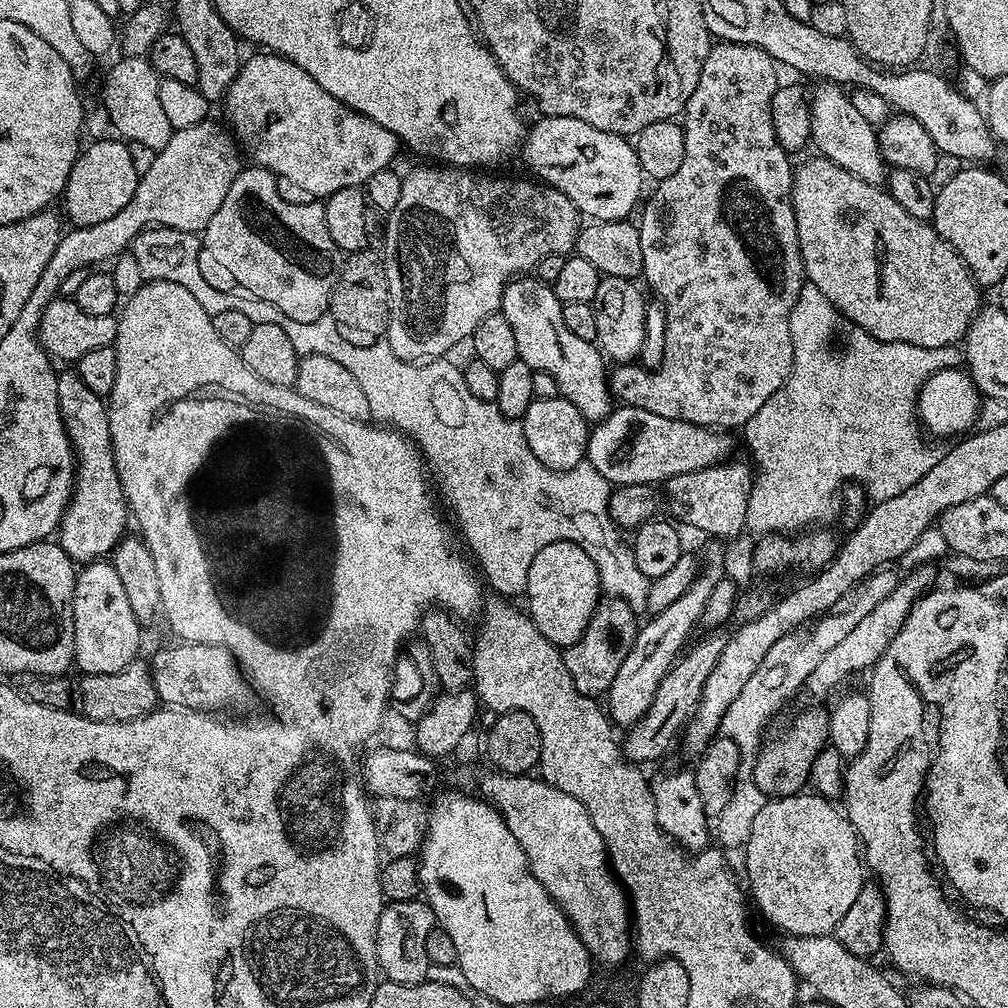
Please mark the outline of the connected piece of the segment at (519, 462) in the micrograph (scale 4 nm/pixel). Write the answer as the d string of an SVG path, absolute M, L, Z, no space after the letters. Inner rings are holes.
M154 226L140 232L133 240L130 250L145 279L172 281L185 286L208 312L242 310L242 314L250 318L252 325L282 326L282 330L290 334L290 342L299 356L322 354L322 358L334 358L334 362L346 366L346 370L354 374L358 386L362 386L366 394L366 402L370 402L371 419L377 425L405 433L420 449L427 467L431 471L432 468L436 471L436 476L444 487L444 496L448 499L449 506L456 511L456 516L460 519L460 528L464 531L473 554L480 559L479 567L482 569L483 579L487 585L489 582L498 591L495 593L523 593L528 586L530 562L534 562L538 550L542 550L542 546L550 546L550 542L569 540L582 546L582 550L590 554L598 570L601 589L607 595L622 598L637 616L647 611L651 581L642 570L638 569L629 541L626 538L624 540L623 531L617 527L608 513L608 499L612 497L613 485L609 484L606 478L602 478L602 474L598 474L598 470L594 470L594 466L587 462L574 466L569 472L552 472L546 466L542 466L542 462L534 458L526 442L523 423L501 414L496 403L474 398L474 394L466 390L463 371L459 367L455 368L450 362L451 359L433 358L420 363L400 360L386 342L355 344L354 341L347 340L352 338L345 335L330 314L325 314L322 318L314 318L314 322L294 322L294 318L286 318L286 314L282 314L278 306L270 306L270 302L262 298L241 294L239 291L220 292L202 272L200 264L202 240L197 233Z

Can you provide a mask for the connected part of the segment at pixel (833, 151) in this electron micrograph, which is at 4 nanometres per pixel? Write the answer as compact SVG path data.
M820 82L810 92L812 110L812 138L816 144L815 151L825 156L830 162L842 166L842 170L850 170L862 182L883 185L886 180L886 165L880 153L880 137L877 129L854 107L851 95L841 85Z

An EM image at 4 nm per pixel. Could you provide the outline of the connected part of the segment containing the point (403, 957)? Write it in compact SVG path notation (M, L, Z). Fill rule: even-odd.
M423 899L394 900L380 909L376 923L376 953L381 973L399 984L422 984L428 978L426 938L436 924L432 908Z

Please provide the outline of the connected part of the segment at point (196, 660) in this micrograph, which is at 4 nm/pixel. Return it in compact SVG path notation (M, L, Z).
M191 642L177 643L177 648L164 648L156 652L150 659L152 681L156 687L159 703L171 706L176 710L191 710L193 712L210 712L224 714L227 708L244 708L254 697L254 688L245 671L222 646L217 644L194 644Z

